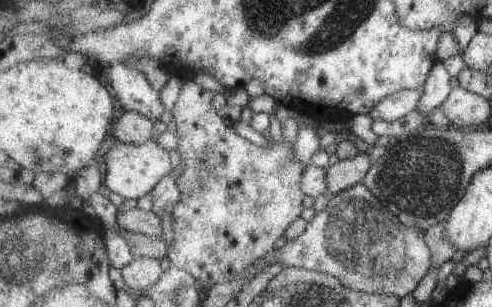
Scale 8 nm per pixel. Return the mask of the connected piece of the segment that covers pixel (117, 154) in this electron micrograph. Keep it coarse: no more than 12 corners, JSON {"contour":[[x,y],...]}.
{"contour":[[156,138],[121,142],[106,157],[105,187],[127,200],[174,171]]}

